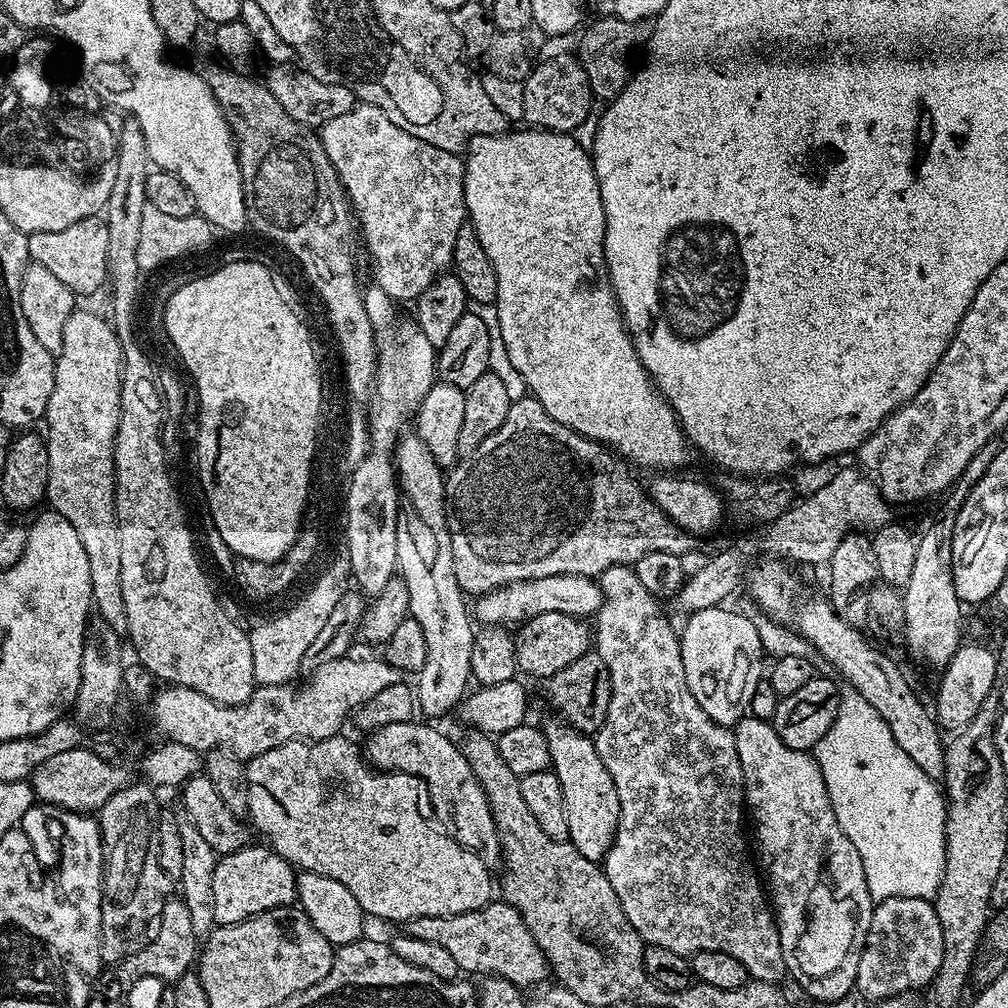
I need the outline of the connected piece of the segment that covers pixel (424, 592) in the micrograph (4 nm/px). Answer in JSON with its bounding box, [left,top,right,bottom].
[397,556,475,720]

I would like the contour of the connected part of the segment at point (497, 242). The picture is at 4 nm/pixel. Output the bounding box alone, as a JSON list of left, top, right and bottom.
[463,126,690,468]

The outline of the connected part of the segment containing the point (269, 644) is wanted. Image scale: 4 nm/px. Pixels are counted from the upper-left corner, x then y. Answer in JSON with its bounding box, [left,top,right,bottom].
[250,558,350,685]

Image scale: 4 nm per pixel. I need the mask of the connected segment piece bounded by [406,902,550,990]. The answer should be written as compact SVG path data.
M489 902L486 907L466 914L414 918L407 921L406 932L414 938L423 938L425 942L442 946L454 957L454 962L458 962L460 971L464 974L480 972L481 977L506 978L521 990L532 987L535 989L543 985L543 980L549 979L550 976L546 958L538 942L534 942L534 934L526 930L522 914L514 910L514 906L503 902Z

